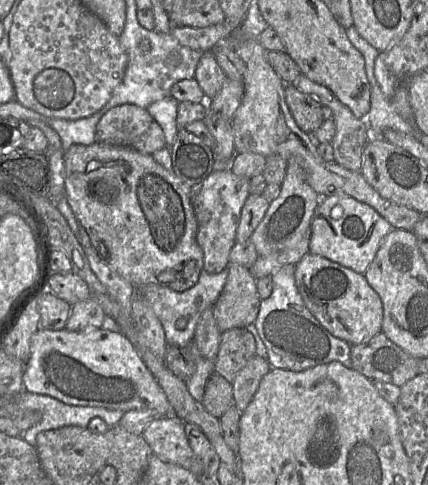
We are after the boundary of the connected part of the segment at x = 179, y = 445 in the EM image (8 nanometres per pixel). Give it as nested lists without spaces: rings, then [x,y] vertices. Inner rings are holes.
[[[175,415],[152,421],[142,436],[152,453],[161,460],[190,469],[193,451],[185,434],[185,422]]]

